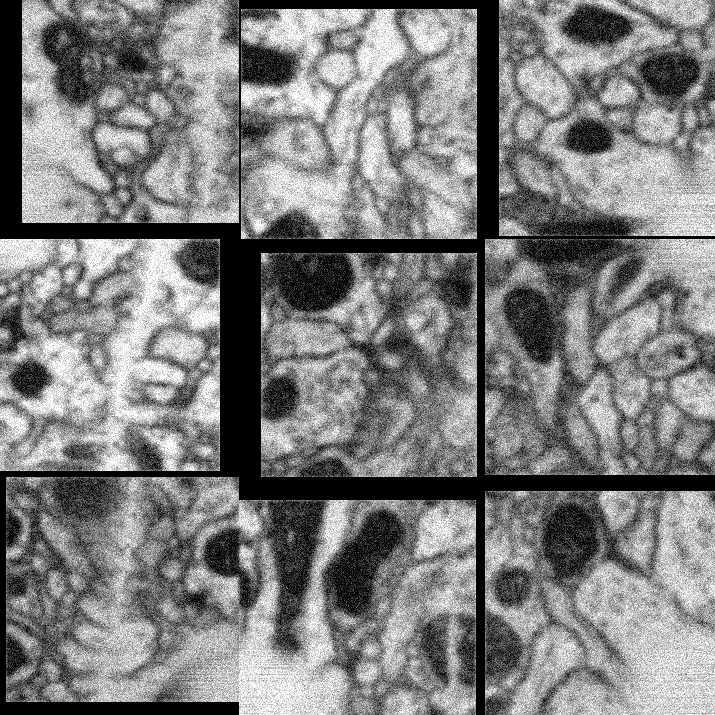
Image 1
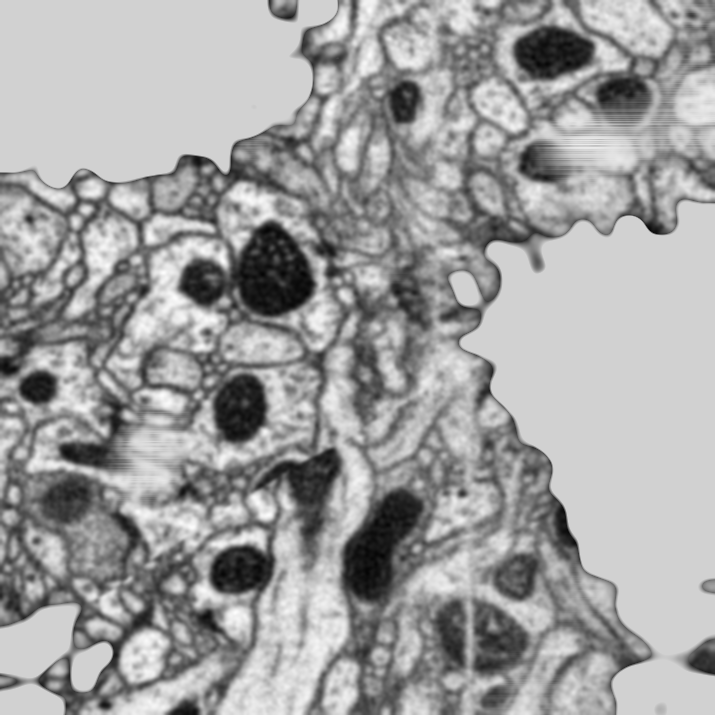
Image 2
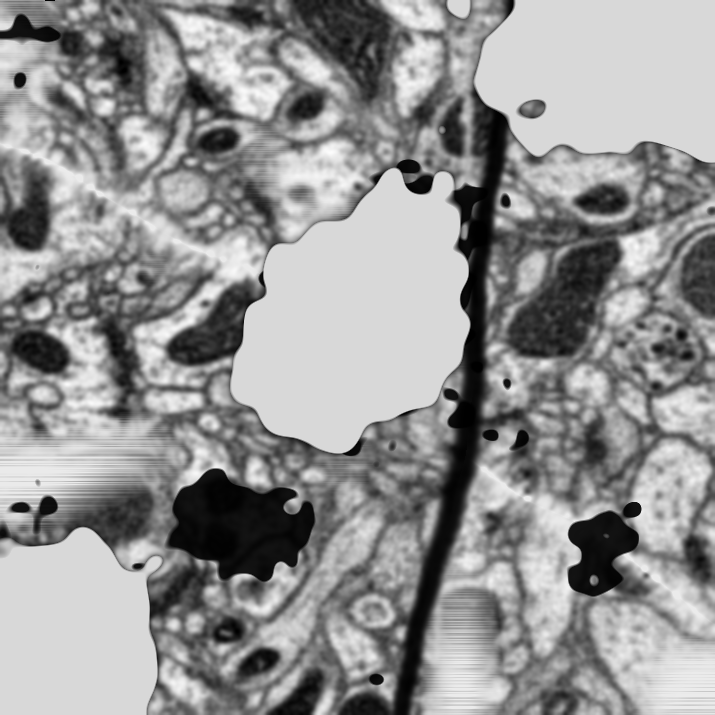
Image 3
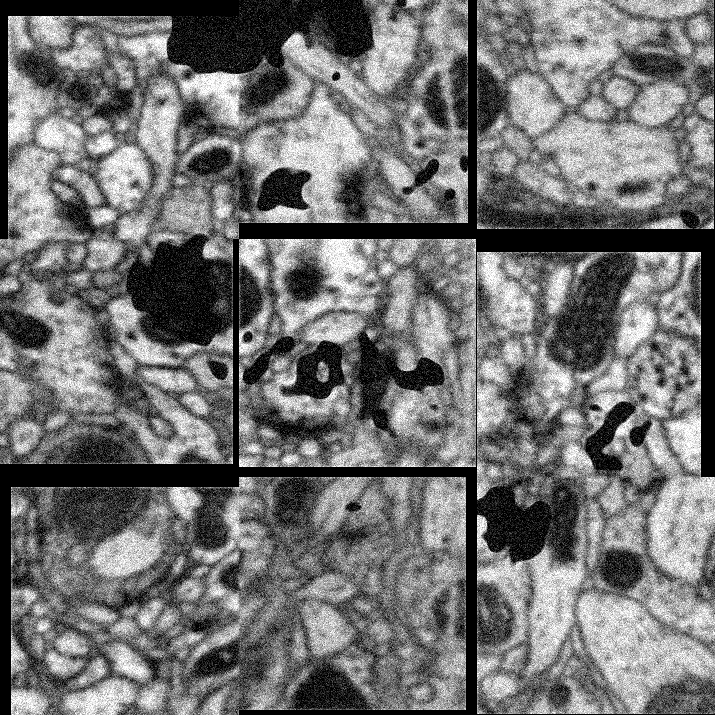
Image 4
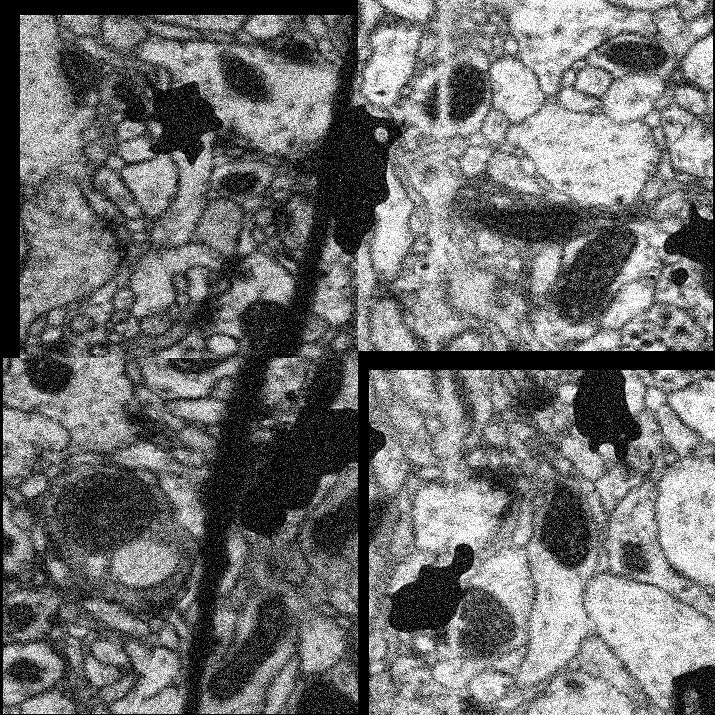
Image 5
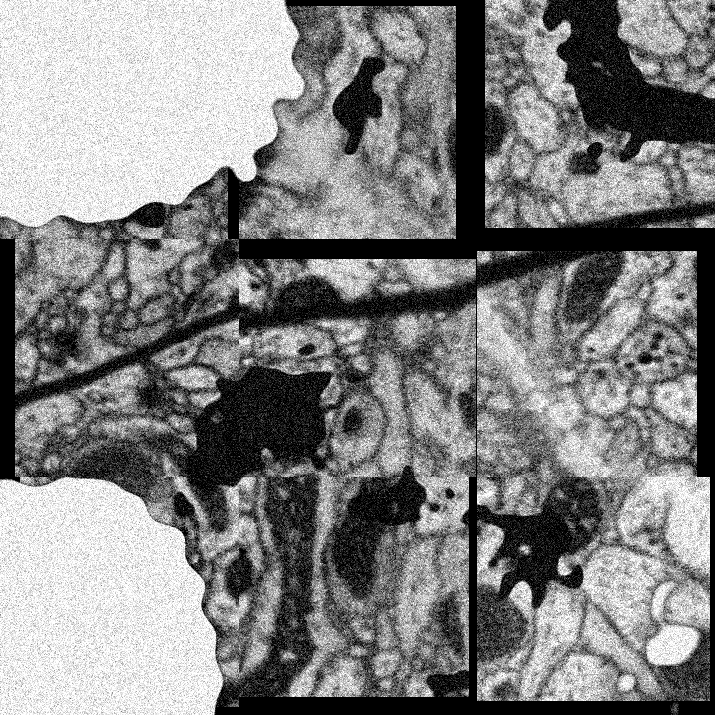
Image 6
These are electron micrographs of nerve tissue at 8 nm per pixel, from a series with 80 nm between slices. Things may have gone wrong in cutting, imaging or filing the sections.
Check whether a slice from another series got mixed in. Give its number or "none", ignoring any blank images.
none

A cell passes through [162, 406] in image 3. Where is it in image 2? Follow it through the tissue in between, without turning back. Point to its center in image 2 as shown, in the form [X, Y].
[164, 400]

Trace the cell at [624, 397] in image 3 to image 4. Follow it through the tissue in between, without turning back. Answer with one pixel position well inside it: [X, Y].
[658, 446]

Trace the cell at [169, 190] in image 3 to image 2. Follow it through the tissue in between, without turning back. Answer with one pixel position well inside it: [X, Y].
[170, 190]

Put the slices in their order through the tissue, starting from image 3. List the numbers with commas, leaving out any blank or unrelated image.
3, 4, 5, 6, 1, 2

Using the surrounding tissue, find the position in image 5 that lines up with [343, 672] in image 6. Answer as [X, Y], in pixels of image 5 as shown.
[322, 641]

